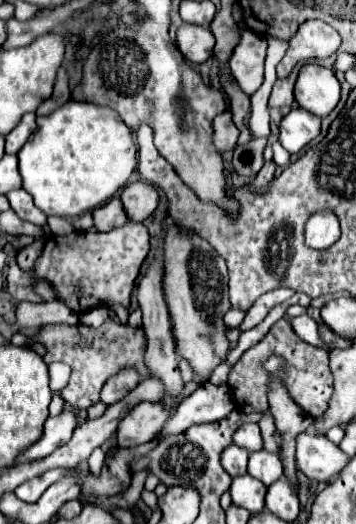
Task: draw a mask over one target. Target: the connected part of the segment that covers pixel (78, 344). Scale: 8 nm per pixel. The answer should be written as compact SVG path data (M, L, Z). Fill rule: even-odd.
M108 319L98 329L82 325L82 323L78 323L78 325L62 323L62 325L46 325L40 329L40 333L36 337L30 337L30 339L46 345L46 349L48 349L48 353L44 357L46 363L62 361L72 367L72 377L70 377L68 385L60 391L60 395L74 409L88 409L92 403L96 403L98 393L100 393L102 385L106 383L106 379L110 379L118 371L124 371L130 367L130 369L138 371L140 379L148 379L152 375L144 363L146 337L144 337L142 327L134 329L130 325L120 325L112 319Z

